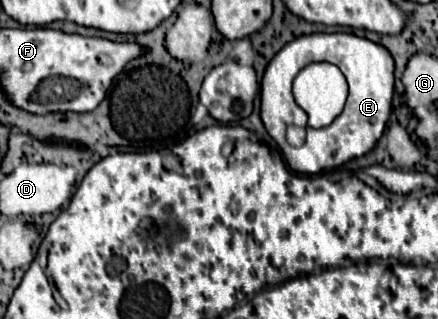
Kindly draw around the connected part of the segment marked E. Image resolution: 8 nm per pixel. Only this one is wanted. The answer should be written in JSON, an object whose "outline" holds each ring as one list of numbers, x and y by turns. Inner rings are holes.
{"outline":[[316,32,294,38,270,60,260,84,260,98,262,98,260,116,268,134,280,146,288,166,298,174,318,174,322,170,336,168,352,158,364,156,374,148,390,118,392,94,394,94,394,60,384,46,370,42,368,38,360,38,356,34],[314,60,336,64,350,84,350,94,340,118,336,118,326,128,306,128,306,142,300,148,294,148,286,142,286,126,290,124,304,126,304,112,296,104,290,84,296,72]]}

